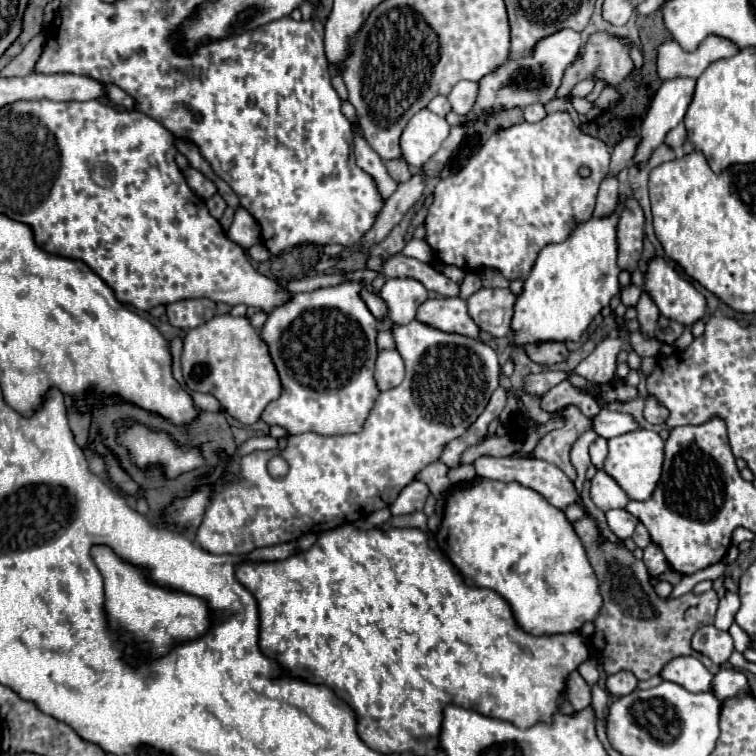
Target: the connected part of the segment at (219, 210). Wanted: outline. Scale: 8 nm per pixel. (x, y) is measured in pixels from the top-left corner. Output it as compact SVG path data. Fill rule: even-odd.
M213 194L213 198L209 198L209 202L207 202L207 208L209 208L209 212L213 214L213 218L219 220L219 218L223 216L225 208L227 208L227 202L223 200L221 194Z

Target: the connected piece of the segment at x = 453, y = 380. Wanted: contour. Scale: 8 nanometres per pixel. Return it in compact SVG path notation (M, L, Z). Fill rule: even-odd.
M417 320L405 326L393 326L393 336L397 342L397 352L405 360L405 380L397 388L377 396L363 430L359 434L329 438L313 432L289 436L283 450L259 450L241 456L237 480L215 492L197 530L195 540L203 550L211 554L247 554L261 546L293 542L309 532L319 534L343 526L345 522L367 518L371 512L391 506L397 494L409 482L413 482L425 466L441 458L451 440L465 434L465 430L485 410L493 390L499 386L501 366L495 350L479 338L447 334ZM273 456L281 456L289 464L289 472L283 478L273 478L267 470Z

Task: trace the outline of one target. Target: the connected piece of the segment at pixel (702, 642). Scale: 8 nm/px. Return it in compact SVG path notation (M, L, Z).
M703 626L701 630L697 630L693 634L691 646L693 646L693 650L711 658L715 664L727 662L733 652L733 640L731 640L729 632L717 630L715 626Z

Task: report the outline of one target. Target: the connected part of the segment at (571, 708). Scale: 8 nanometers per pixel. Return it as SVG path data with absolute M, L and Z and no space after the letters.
M573 672L567 680L567 690L561 698L561 712L573 716L577 710L585 710L589 706L591 706L591 686L579 676L579 672Z

